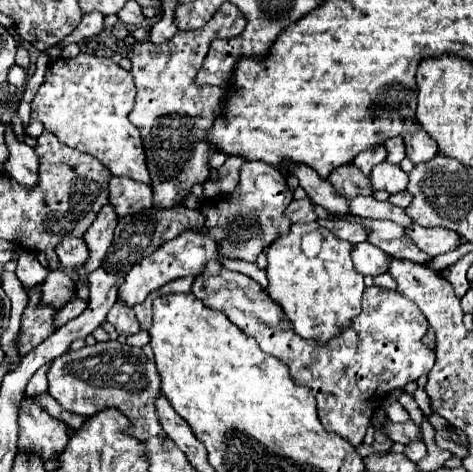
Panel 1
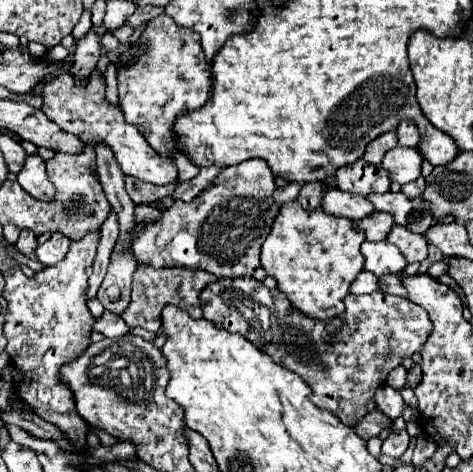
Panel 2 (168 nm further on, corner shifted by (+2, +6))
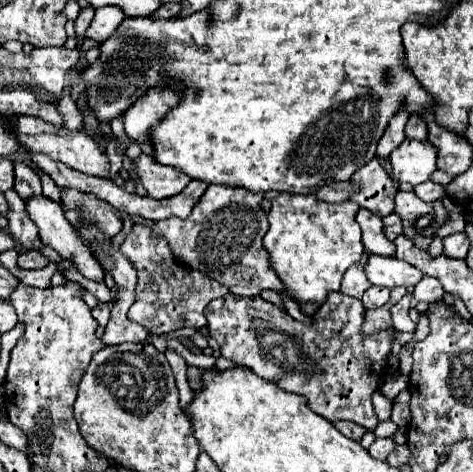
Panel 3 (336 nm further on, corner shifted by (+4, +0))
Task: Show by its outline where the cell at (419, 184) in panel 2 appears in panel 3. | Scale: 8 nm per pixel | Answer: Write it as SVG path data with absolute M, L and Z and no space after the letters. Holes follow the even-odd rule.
M426 181L426 183L422 183L422 185L416 185L416 187L414 187L414 193L416 193L422 201L436 201L436 199L440 199L440 197L444 195L444 189L442 189L442 185L436 185L436 183L432 183L432 181Z

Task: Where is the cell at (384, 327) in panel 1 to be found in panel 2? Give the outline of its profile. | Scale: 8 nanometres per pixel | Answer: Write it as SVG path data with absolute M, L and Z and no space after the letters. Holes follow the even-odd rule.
M240 277L238 281L218 279L214 285L208 285L202 291L200 301L204 319L212 321L218 329L242 335L260 351L270 355L274 363L298 373L312 389L310 401L320 409L332 411L340 421L350 427L356 425L366 413L374 411L374 391L386 381L388 373L402 363L404 357L418 353L420 345L424 345L426 337L430 335L430 319L420 305L408 299L390 297L382 291L374 291L368 295L346 295L346 311L328 323L302 315L284 293L264 287L254 277Z

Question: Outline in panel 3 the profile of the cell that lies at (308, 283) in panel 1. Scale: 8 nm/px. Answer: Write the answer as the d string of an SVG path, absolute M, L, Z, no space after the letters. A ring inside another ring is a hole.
M280 193L272 199L272 209L268 213L270 229L264 235L264 249L268 251L270 265L284 283L286 293L300 305L308 301L322 305L328 293L340 291L346 269L362 259L362 231L354 221L358 209L360 207L352 201L320 203L314 195Z

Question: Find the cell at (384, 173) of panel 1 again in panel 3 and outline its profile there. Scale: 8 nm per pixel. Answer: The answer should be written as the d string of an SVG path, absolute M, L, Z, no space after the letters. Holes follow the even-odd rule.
M404 139L404 143L390 153L390 165L392 177L398 183L424 183L436 171L436 149L428 141Z

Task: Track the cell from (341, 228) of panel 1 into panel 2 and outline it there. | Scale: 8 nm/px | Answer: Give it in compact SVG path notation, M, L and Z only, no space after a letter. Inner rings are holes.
M372 213L372 217L364 217L362 221L356 221L356 225L366 233L368 241L384 241L394 227L394 217L390 213Z

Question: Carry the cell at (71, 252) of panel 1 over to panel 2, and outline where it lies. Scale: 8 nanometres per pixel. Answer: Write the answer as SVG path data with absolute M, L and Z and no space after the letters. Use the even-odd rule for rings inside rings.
M52 233L52 237L36 249L36 257L38 257L40 263L44 263L48 267L56 265L66 257L66 253L70 249L70 243L72 241L68 237L64 237L62 233Z

